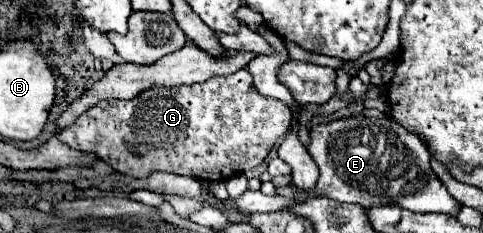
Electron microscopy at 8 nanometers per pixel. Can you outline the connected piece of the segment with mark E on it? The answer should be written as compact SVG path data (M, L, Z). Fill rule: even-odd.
M349 116L349 118L339 118L339 120L317 124L309 130L307 152L319 166L319 180L313 188L319 196L329 196L331 200L359 204L363 208L397 204L411 212L443 212L443 214L453 214L453 216L457 216L459 212L457 200L447 192L447 188L439 182L439 178L435 176L431 168L427 146L415 134L407 132L397 122L391 122L391 118L387 116L385 118Z

